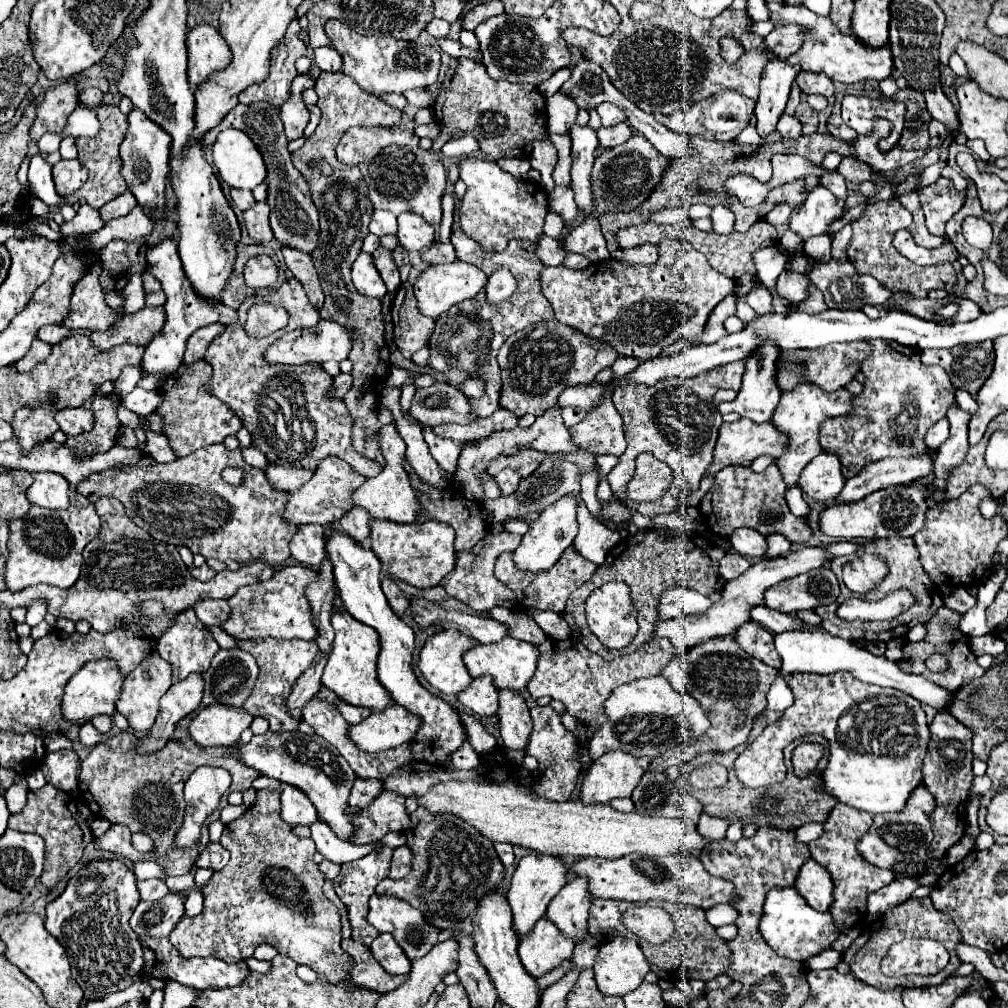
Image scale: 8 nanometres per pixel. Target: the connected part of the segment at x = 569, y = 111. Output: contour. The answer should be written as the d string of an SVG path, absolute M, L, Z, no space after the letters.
M562 92L546 98L546 114L548 114L548 132L554 134L570 134L572 126L576 124L578 106Z

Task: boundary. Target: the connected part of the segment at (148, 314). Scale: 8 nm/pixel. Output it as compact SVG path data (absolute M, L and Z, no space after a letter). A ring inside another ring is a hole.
M144 306L134 314L126 314L112 328L92 332L90 338L98 350L108 350L124 342L146 346L160 332L160 326L164 326L164 306Z

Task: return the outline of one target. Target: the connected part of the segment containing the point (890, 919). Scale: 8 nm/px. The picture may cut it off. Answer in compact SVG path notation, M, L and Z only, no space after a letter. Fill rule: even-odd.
M910 898L906 902L902 902L898 908L888 910L880 920L874 922L874 926L870 924L854 942L852 946L842 954L842 960L846 960L852 968L852 974L860 980L864 980L870 986L876 986L880 990L890 990L894 986L935 986L942 984L955 970L962 964L962 960L958 960L956 954L956 946L960 944L960 930L956 928L956 924L952 924L952 916L946 916L946 912L936 912L936 908L932 908L932 900L930 898ZM929 938L936 940L940 944L944 944L944 948L948 948L950 959L946 967L936 975L931 976L902 976L902 978L888 978L880 972L880 960L886 956L888 948L896 942L902 940Z

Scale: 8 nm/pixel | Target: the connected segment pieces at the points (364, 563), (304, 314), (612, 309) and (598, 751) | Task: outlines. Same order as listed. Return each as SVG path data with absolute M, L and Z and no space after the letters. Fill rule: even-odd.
M338 524L326 526L324 532L324 548L328 558L332 560L334 568L334 580L336 588L340 590L340 598L344 602L346 612L350 612L356 620L372 626L380 634L380 656L378 656L378 680L384 684L384 688L390 692L392 700L410 712L418 714L422 718L422 726L416 732L412 740L412 752L418 762L428 764L440 764L446 766L450 760L450 754L458 750L466 738L466 730L460 724L456 712L450 708L448 702L442 698L430 694L424 686L420 686L414 670L412 670L412 650L414 650L414 632L410 626L406 626L390 608L386 602L386 596L380 588L380 560L362 544L356 544L350 536L344 536L340 532Z
M288 278L288 282L282 284L272 294L252 295L244 301L237 312L236 328L234 324L228 326L218 338L212 340L206 352L206 362L210 362L214 368L208 388L214 396L218 396L238 414L242 424L252 434L254 446L260 452L264 452L272 464L316 468L316 464L320 464L320 460L324 460L326 456L340 456L342 460L352 464L358 472L364 472L364 476L368 478L376 476L384 466L378 464L376 460L360 456L352 448L350 436L354 420L348 414L342 398L328 396L328 392L332 390L332 376L320 364L316 364L316 368L310 368L310 364L284 366L284 364L268 364L264 360L264 352L282 334L292 332L296 328L310 328L320 322L320 314L310 304L302 284L296 278ZM257 302L284 304L284 308L290 314L288 326L270 334L268 338L260 340L248 338L248 334L244 332L244 323L249 308Z
M662 240L660 258L652 266L610 258L584 270L566 266L544 268L542 292L550 300L556 320L590 338L610 342L620 354L644 362L680 338L700 338L714 306L734 292L734 280L716 272L692 244Z
M662 676L640 678L636 682L618 686L604 706L608 722L598 732L594 732L590 740L592 760L598 760L608 750L622 750L636 758L656 758L676 746L696 744L700 736L712 726L700 704L696 704L692 696L676 692Z

